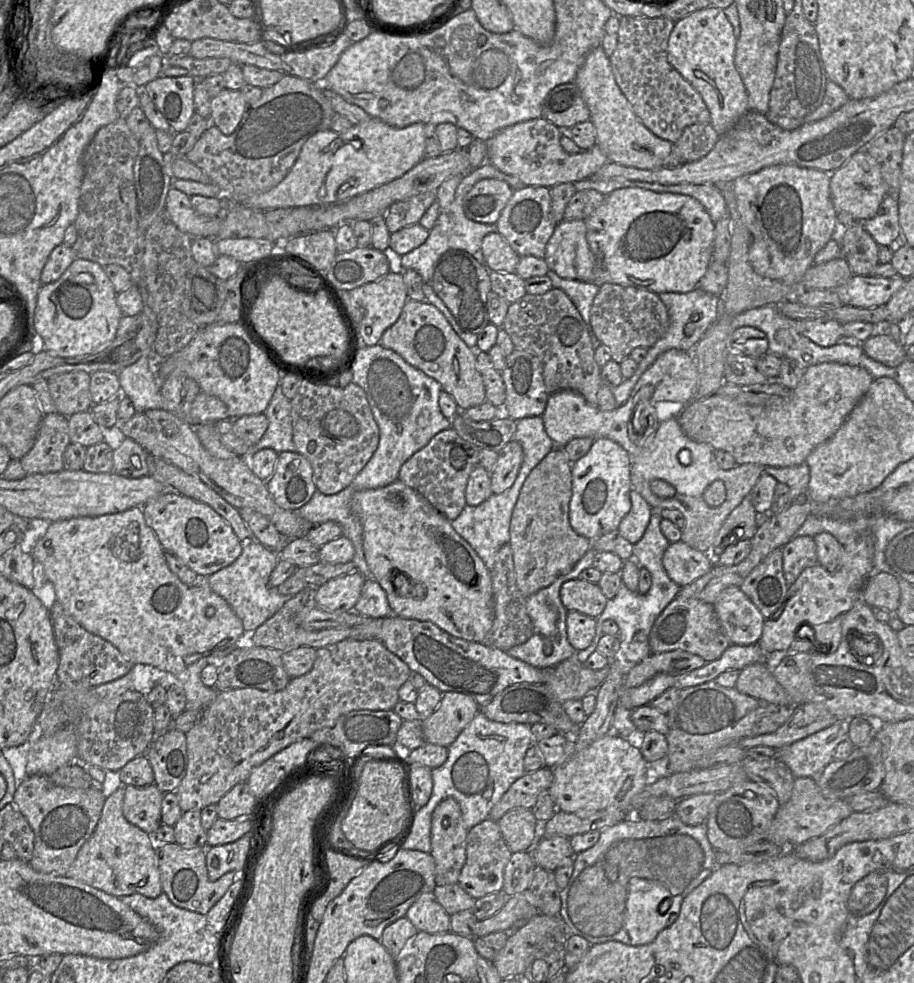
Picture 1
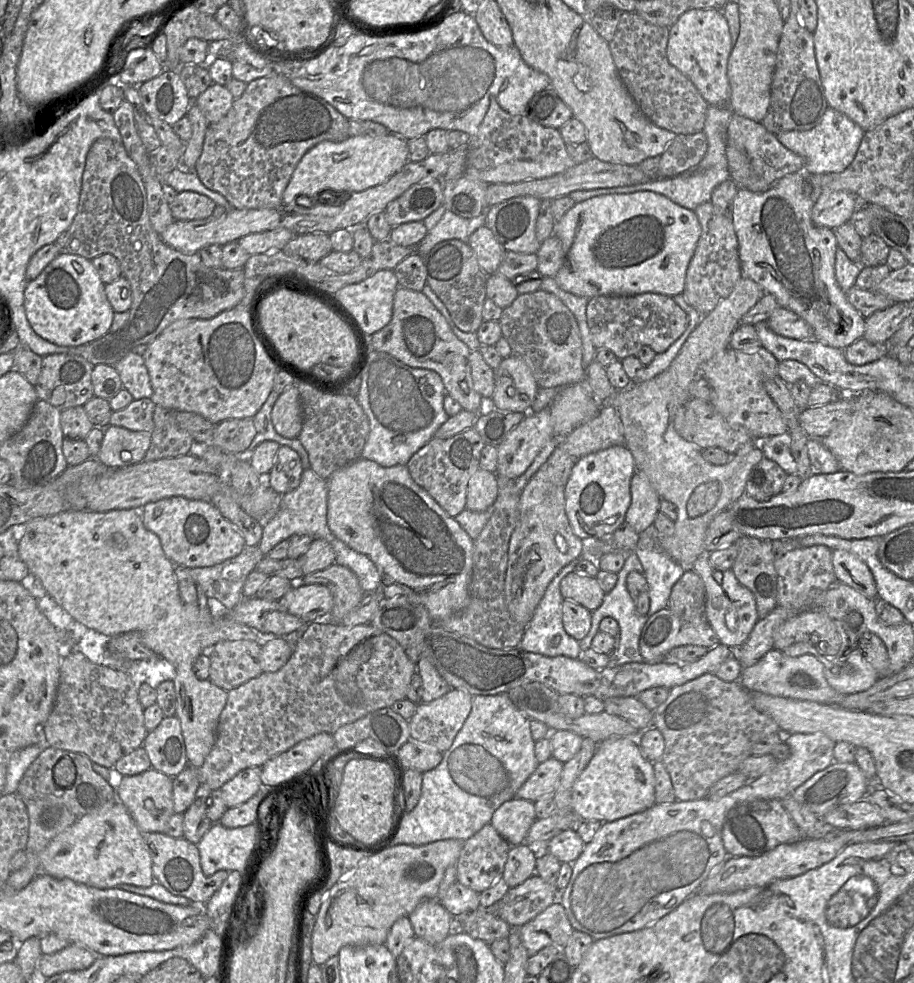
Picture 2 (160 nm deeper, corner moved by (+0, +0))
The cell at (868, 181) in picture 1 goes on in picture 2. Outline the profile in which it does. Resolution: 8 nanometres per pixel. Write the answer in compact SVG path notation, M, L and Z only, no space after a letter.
M822 191L812 209L812 221L819 227L835 229L850 221L860 203L846 191Z

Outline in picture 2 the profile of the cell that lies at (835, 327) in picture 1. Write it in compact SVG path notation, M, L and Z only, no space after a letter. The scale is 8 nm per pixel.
M779 306L766 323L778 335L794 339L814 339L811 326L789 309Z

